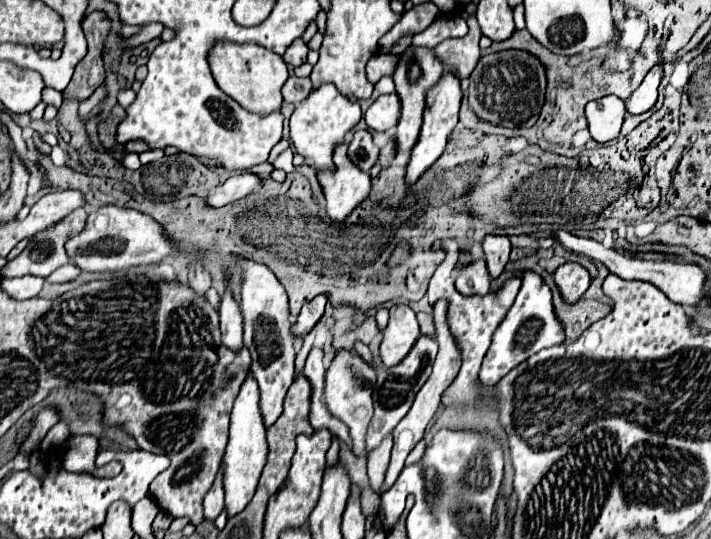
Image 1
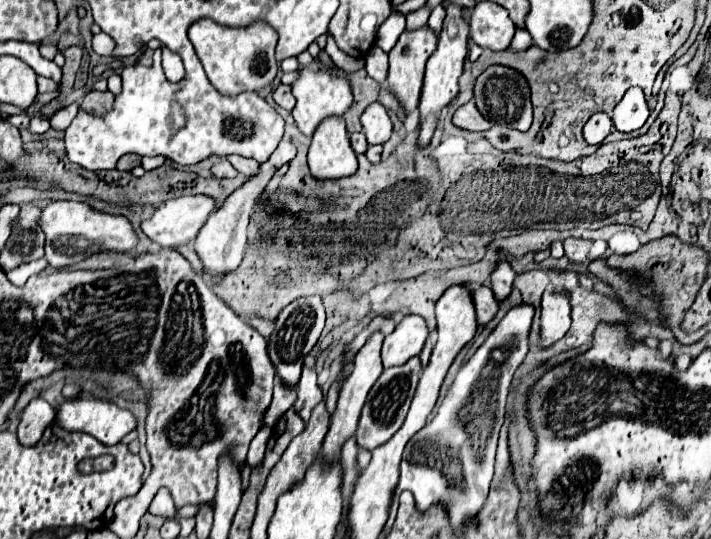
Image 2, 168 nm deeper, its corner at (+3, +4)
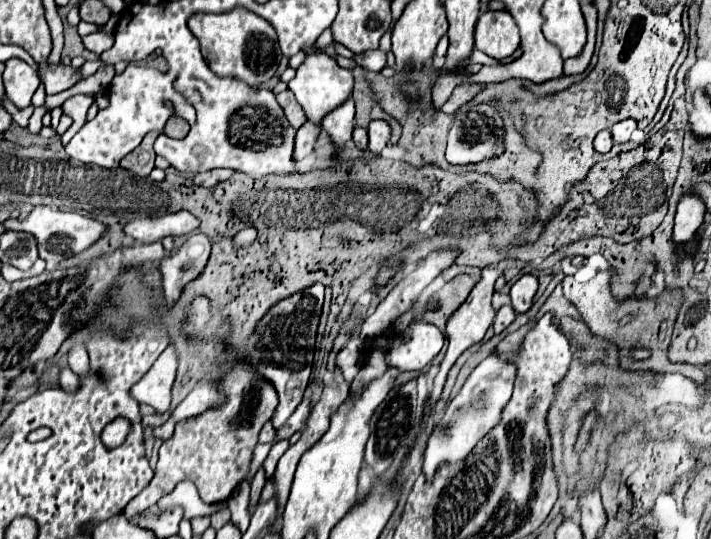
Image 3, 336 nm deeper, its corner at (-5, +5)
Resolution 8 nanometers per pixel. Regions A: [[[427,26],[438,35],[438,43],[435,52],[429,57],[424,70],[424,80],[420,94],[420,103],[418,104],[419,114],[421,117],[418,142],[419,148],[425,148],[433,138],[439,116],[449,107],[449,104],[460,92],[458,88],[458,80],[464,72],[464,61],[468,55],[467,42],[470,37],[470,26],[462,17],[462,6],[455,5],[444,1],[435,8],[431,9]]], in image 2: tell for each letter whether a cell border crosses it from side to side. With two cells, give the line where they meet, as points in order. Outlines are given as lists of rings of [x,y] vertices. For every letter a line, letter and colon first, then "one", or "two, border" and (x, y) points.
A: two, border (443, 3), (446, 14), (438, 35)

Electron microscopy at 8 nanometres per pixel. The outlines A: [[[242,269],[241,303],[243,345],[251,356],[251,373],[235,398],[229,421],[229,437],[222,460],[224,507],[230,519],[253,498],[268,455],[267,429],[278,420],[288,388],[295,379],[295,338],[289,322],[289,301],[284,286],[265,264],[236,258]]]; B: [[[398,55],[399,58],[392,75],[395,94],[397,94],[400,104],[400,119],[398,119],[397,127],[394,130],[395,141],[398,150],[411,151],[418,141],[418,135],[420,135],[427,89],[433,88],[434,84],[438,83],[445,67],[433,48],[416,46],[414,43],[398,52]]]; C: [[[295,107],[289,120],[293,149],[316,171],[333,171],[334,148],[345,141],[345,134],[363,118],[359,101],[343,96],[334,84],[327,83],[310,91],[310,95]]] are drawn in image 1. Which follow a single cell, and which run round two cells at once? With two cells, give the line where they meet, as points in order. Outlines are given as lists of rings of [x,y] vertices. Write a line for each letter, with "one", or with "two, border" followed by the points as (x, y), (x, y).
A: two, border (251, 373), (251, 376), (257, 383), (258, 406), (261, 419), (267, 428)
B: one
C: one

